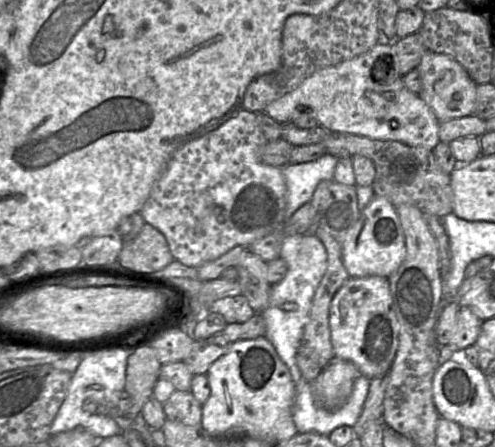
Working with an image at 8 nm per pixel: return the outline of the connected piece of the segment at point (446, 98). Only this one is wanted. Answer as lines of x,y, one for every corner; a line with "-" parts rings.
427,50
417,69
421,75
421,90
418,95
440,122
475,115
477,84
454,58

